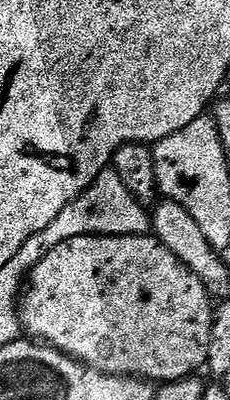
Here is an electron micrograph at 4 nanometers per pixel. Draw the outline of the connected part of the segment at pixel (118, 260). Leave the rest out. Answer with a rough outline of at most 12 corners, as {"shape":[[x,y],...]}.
{"shape":[[153,234],[34,268],[25,335],[110,376],[195,375],[206,288]]}

